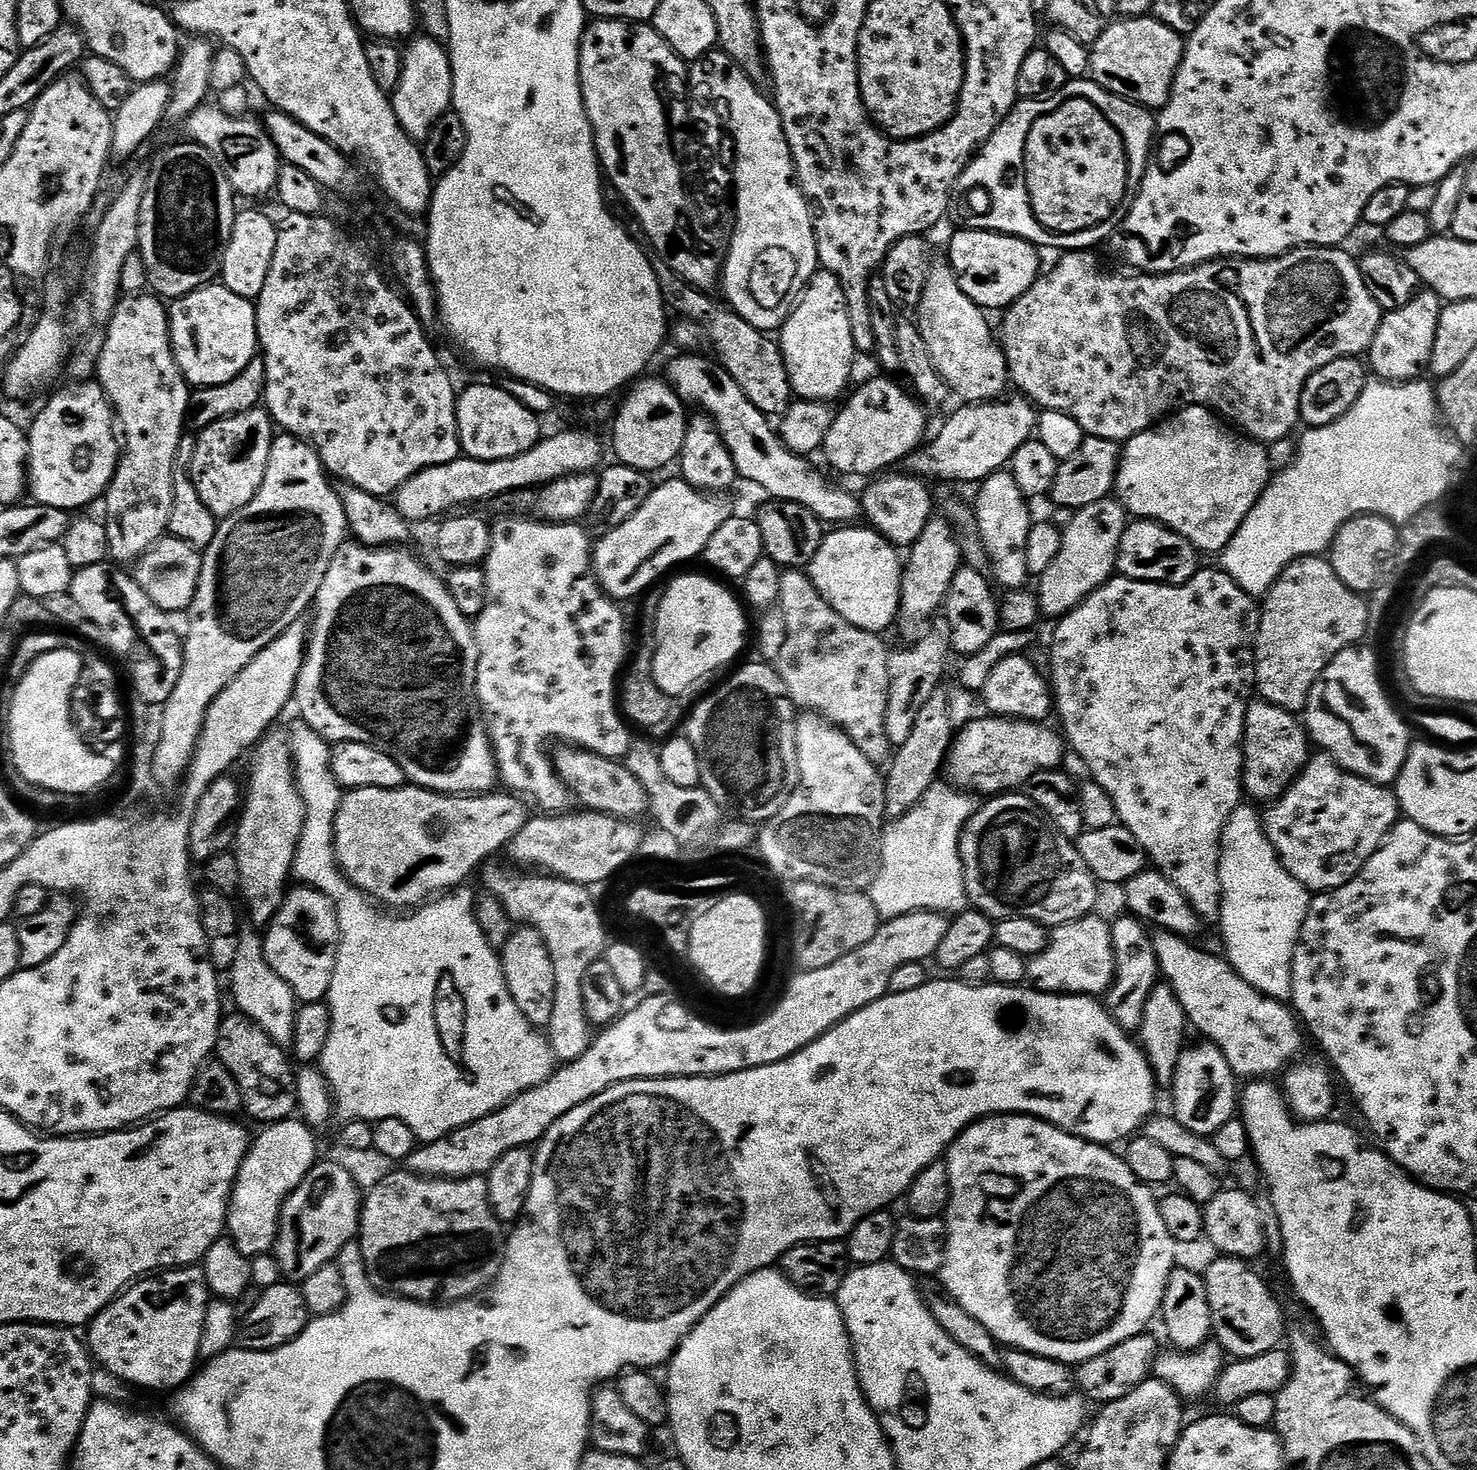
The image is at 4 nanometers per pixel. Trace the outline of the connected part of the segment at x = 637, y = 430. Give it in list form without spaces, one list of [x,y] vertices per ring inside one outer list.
[[[637,379],[627,389],[628,397],[621,402],[620,408],[618,404],[610,427],[612,427],[612,448],[616,451],[615,459],[634,470],[656,474],[659,468],[664,468],[667,464],[675,465],[679,461],[682,442],[686,442],[686,426],[690,419],[690,412],[684,401],[680,400],[675,390],[669,386],[667,379],[648,379]]]

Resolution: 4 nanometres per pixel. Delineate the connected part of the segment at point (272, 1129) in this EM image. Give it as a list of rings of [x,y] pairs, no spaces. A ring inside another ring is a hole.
[[[299,1118],[280,1120],[276,1124],[269,1124],[259,1129],[254,1139],[248,1145],[248,1152],[244,1156],[242,1166],[238,1170],[238,1178],[232,1187],[232,1201],[228,1203],[227,1235],[238,1246],[238,1250],[249,1258],[257,1258],[263,1252],[271,1253],[276,1246],[276,1239],[280,1233],[280,1215],[284,1203],[290,1198],[292,1191],[304,1181],[306,1174],[318,1163],[316,1156],[317,1133],[309,1128]]]

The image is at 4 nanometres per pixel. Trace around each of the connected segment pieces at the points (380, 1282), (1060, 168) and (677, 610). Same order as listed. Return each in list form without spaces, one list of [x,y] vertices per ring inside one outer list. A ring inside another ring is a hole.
[[[401,1170],[384,1176],[372,1189],[367,1189],[360,1209],[360,1231],[358,1233],[360,1256],[364,1260],[364,1275],[370,1278],[372,1285],[380,1292],[386,1292],[390,1296],[400,1296],[403,1300],[418,1300],[422,1304],[452,1304],[455,1300],[467,1300],[483,1293],[491,1285],[500,1273],[500,1267],[504,1264],[504,1245],[506,1232],[500,1223],[500,1219],[494,1214],[490,1206],[490,1194],[488,1182],[484,1176],[471,1176],[465,1180],[433,1180],[423,1176],[415,1176],[413,1172]]]
[[[1085,100],[1066,102],[1030,126],[1024,151],[1024,173],[1028,187],[1028,206],[1033,216],[1042,222],[1046,230],[1058,234],[1074,234],[1078,230],[1098,226],[1098,222],[1106,222],[1106,218],[1110,218],[1110,214],[1114,214],[1114,210],[1118,210],[1118,206],[1125,203],[1129,195],[1128,159],[1122,138],[1118,130],[1106,122],[1102,110]]]
[[[708,576],[678,577],[664,588],[664,597],[656,611],[652,673],[654,682],[673,698],[679,698],[707,676],[714,675],[719,668],[726,667],[744,648],[745,609],[739,599],[736,601],[719,584],[719,579]]]

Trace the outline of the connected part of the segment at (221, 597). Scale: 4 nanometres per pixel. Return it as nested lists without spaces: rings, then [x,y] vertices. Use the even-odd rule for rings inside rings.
[[[277,435],[272,442],[270,458],[266,466],[266,478],[262,478],[262,486],[258,490],[258,494],[254,494],[254,498],[250,498],[250,502],[246,502],[246,506],[242,506],[242,510],[223,517],[217,523],[214,542],[210,542],[210,546],[203,549],[202,552],[204,557],[202,574],[198,578],[198,590],[194,594],[194,602],[190,615],[187,617],[187,619],[189,618],[188,636],[186,632],[182,640],[184,661],[182,670],[178,674],[178,686],[174,686],[174,694],[170,694],[168,701],[163,704],[165,713],[162,721],[162,734],[153,756],[153,778],[157,785],[161,784],[164,788],[174,787],[173,789],[175,789],[183,781],[184,773],[188,770],[188,763],[192,761],[198,738],[202,734],[204,719],[214,698],[218,698],[218,694],[222,694],[222,690],[226,690],[226,686],[230,686],[230,682],[234,682],[234,678],[238,678],[238,674],[242,674],[242,670],[246,670],[246,666],[250,666],[252,659],[266,646],[270,646],[270,642],[274,642],[274,638],[278,638],[278,634],[282,634],[291,624],[297,623],[301,619],[300,615],[304,611],[307,613],[313,607],[318,590],[322,586],[322,578],[326,578],[326,570],[330,570],[330,562],[334,558],[334,554],[345,544],[346,537],[349,535],[344,504],[340,501],[337,489],[332,489],[331,483],[333,484],[333,481],[330,479],[329,473],[324,471],[324,463],[320,460],[320,455],[306,441],[300,440],[297,436]]]

